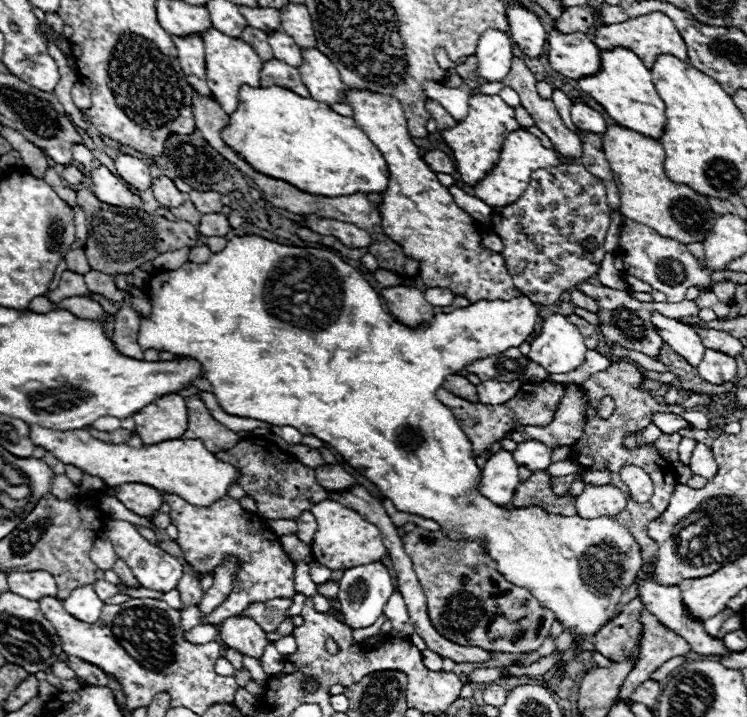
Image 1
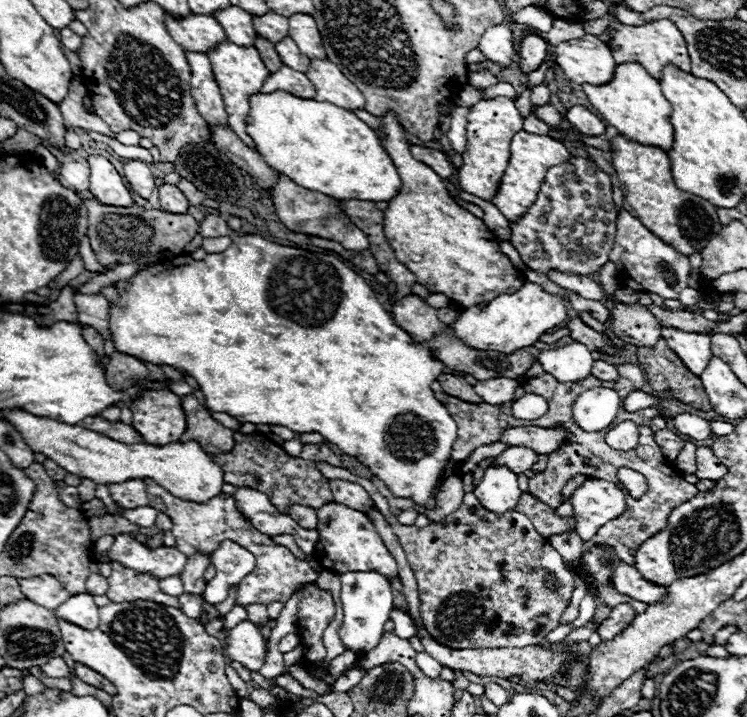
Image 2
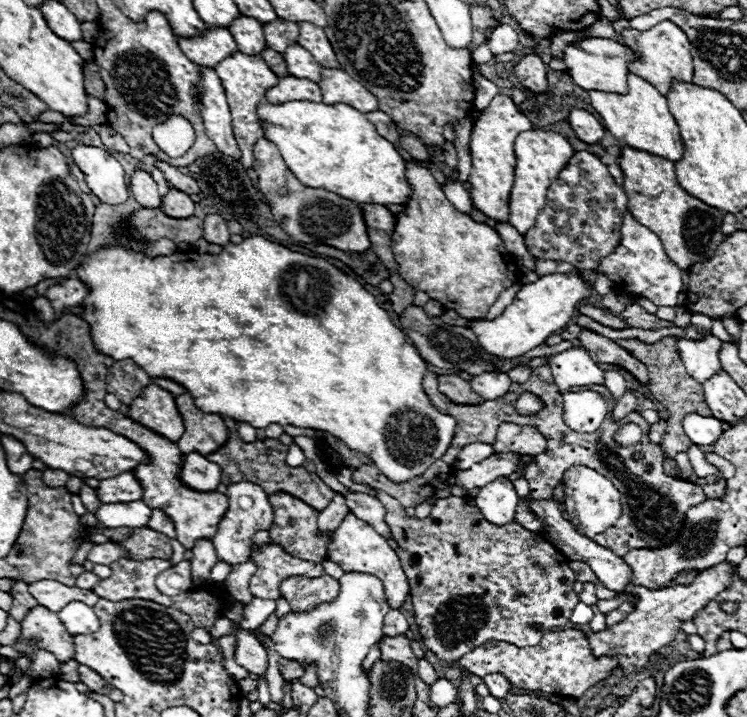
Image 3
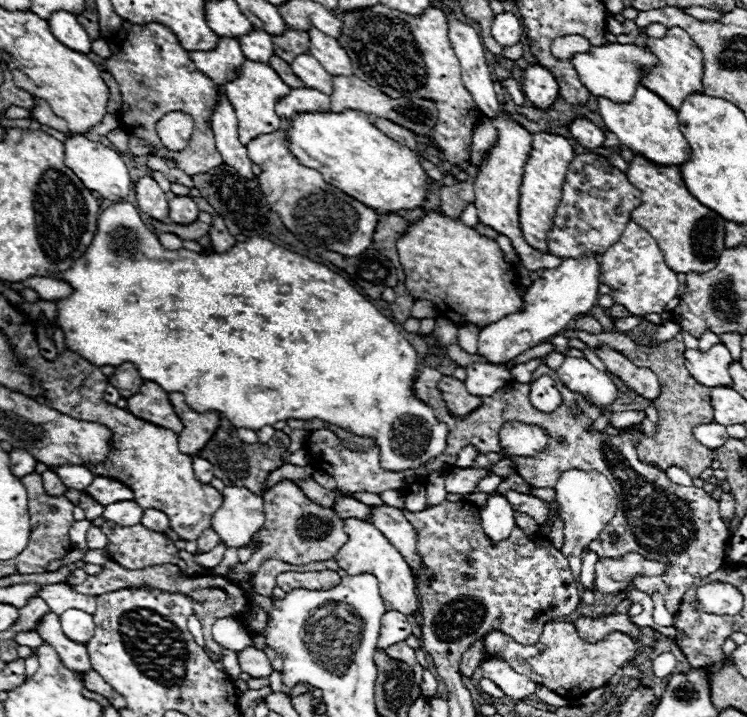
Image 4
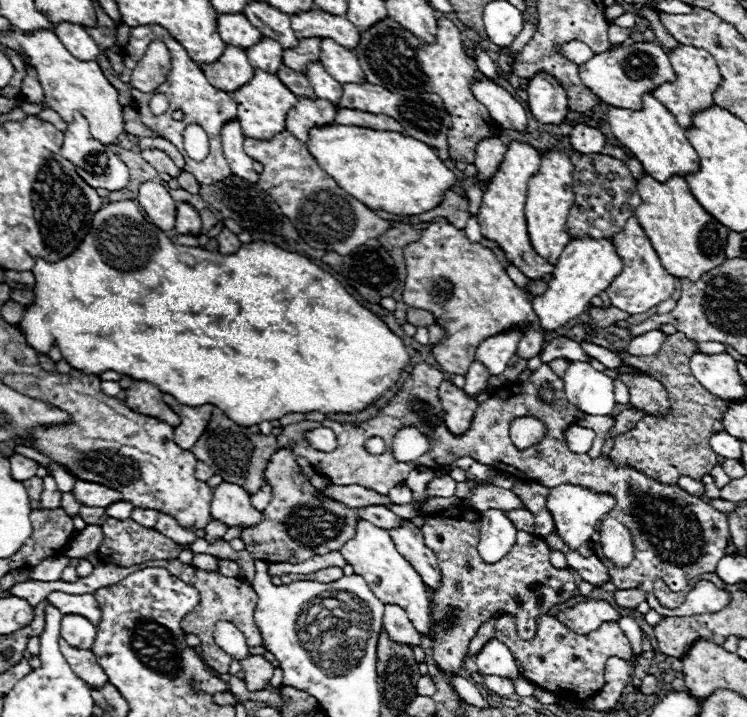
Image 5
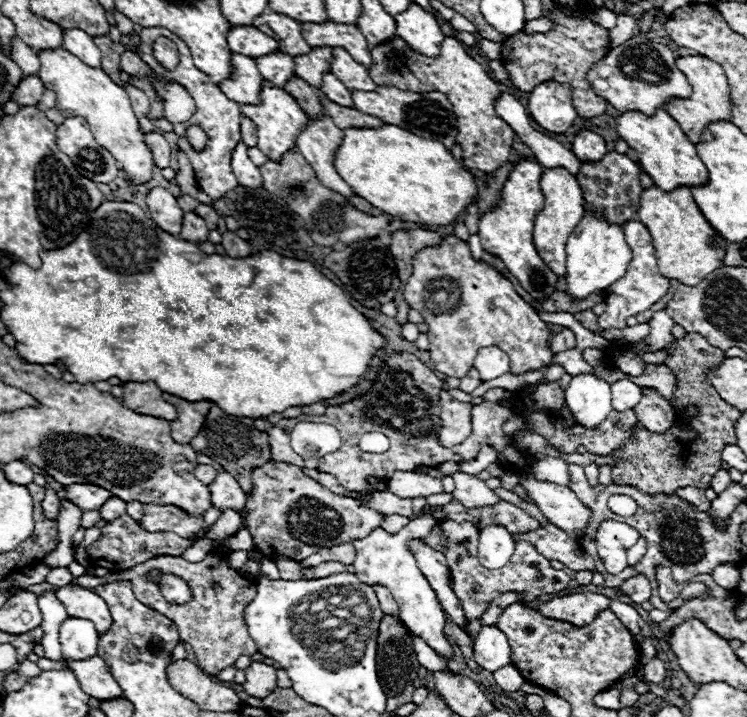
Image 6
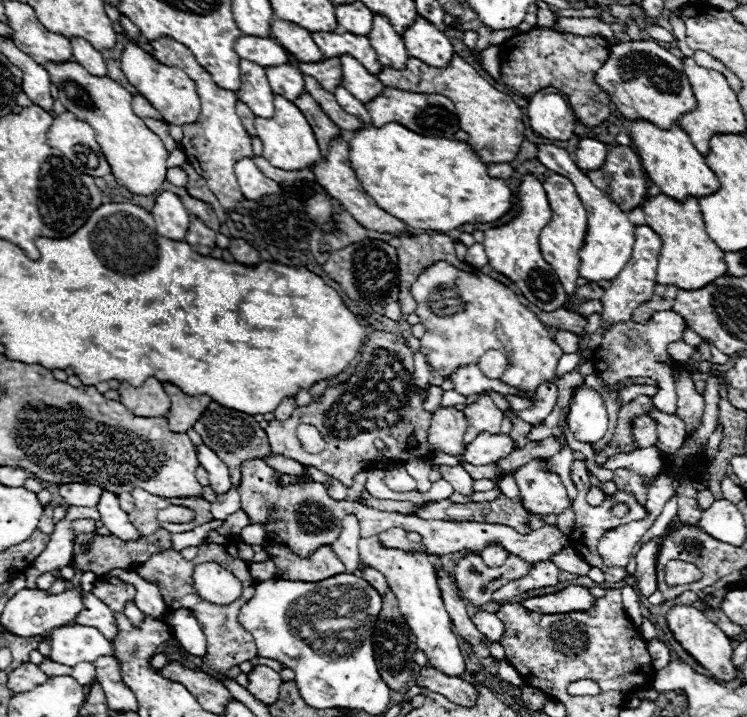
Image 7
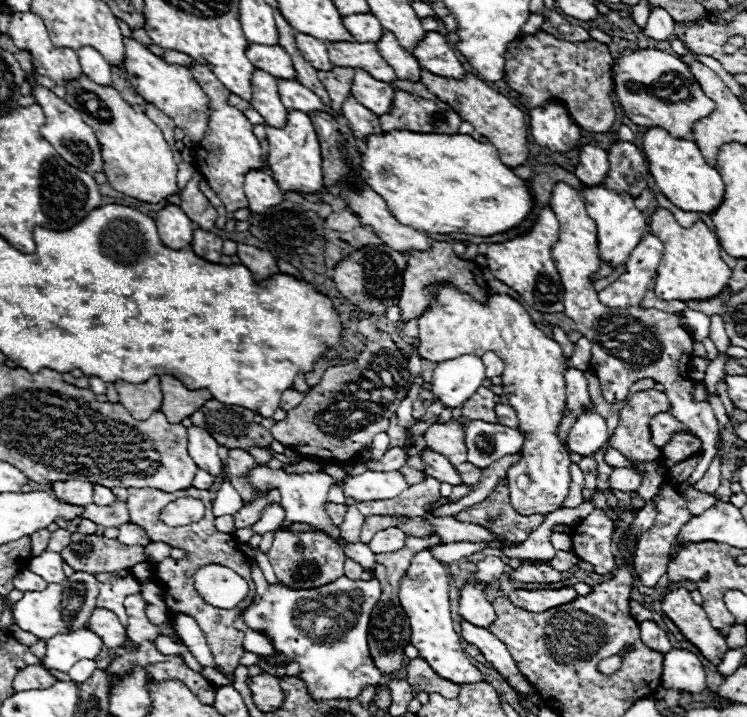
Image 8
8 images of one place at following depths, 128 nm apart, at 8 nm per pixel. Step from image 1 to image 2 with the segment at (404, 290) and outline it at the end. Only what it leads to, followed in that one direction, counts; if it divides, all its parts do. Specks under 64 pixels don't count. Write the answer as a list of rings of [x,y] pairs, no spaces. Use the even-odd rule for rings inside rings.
[[[416,294],[404,296],[404,300],[398,300],[392,304],[392,318],[394,322],[404,328],[414,340],[426,340],[430,342],[430,348],[434,350],[434,356],[442,360],[448,368],[460,370],[464,374],[472,374],[476,380],[488,380],[490,376],[508,376],[508,378],[518,378],[526,374],[526,370],[532,366],[534,356],[530,356],[526,350],[512,352],[512,354],[502,354],[502,352],[492,352],[492,350],[474,350],[464,346],[460,340],[452,336],[452,330],[446,330],[446,324],[442,324],[436,316],[436,310],[426,304]]]

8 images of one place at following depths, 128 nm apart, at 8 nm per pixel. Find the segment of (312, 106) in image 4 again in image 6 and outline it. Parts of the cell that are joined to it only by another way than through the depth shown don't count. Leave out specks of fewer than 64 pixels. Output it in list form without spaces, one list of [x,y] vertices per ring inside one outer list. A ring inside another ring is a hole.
[[[328,114],[318,116],[316,120],[308,120],[306,128],[298,134],[296,146],[302,156],[310,162],[316,176],[324,186],[336,190],[344,196],[354,196],[352,188],[338,176],[332,156],[342,140],[342,130],[332,122]]]

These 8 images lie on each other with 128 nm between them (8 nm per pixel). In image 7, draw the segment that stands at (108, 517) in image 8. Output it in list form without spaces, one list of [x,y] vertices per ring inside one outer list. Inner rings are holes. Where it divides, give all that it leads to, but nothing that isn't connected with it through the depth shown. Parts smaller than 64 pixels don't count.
[[[68,508],[66,516],[56,522],[52,538],[44,552],[34,560],[24,571],[28,589],[36,588],[36,579],[50,570],[62,570],[72,562],[72,548],[74,548],[74,530],[72,522],[78,518],[92,518],[98,520],[100,514],[96,508]]]

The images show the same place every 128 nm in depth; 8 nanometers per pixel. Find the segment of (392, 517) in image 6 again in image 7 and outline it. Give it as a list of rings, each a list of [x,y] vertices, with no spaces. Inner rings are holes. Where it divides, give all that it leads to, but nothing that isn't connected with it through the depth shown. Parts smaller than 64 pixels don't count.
[[[388,528],[386,532],[380,534],[380,540],[384,546],[390,546],[390,548],[404,548],[404,550],[412,550],[414,544],[410,544],[406,540],[406,532],[402,528]]]

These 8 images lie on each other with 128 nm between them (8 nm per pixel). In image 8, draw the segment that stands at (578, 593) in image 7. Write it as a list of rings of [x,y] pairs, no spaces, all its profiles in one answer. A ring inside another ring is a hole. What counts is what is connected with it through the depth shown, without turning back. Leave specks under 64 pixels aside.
[[[566,586],[560,590],[512,590],[508,598],[528,610],[528,612],[544,612],[550,608],[556,608],[560,604],[568,604],[570,600],[576,600],[578,594],[574,586]]]

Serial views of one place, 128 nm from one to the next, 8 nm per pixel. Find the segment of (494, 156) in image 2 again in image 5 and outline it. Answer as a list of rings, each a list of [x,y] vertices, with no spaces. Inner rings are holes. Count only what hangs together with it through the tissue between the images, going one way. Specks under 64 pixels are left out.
[[[512,140],[508,144],[508,150],[504,154],[500,168],[496,170],[496,174],[490,178],[488,186],[484,188],[482,204],[478,210],[478,222],[480,222],[482,234],[490,240],[496,240],[500,248],[504,250],[508,262],[512,262],[524,276],[534,278],[534,280],[554,270],[554,264],[548,264],[548,260],[544,260],[542,256],[534,252],[528,238],[528,230],[526,230],[524,204],[526,204],[526,194],[528,194],[528,180],[538,168],[540,168],[540,152],[528,142]]]

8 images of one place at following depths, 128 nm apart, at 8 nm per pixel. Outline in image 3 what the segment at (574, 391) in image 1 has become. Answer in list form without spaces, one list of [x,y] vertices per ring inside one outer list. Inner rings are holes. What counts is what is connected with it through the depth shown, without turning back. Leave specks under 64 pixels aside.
[[[500,424],[498,436],[494,442],[494,452],[516,452],[538,456],[546,452],[546,438],[532,426]]]

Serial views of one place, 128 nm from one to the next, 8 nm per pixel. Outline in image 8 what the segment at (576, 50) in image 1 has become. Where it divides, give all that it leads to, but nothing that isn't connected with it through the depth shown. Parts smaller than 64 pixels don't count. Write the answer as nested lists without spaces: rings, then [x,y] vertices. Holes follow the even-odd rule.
[[[654,48],[624,50],[612,64],[614,92],[624,108],[624,114],[638,126],[658,126],[668,130],[676,138],[690,138],[696,120],[708,116],[714,110],[714,102],[700,92],[700,84],[692,76],[688,64],[678,56],[672,56]]]

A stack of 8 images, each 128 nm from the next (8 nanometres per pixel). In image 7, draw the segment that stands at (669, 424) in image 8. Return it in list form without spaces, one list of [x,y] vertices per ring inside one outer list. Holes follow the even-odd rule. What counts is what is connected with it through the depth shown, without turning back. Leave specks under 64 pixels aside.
[[[638,416],[632,420],[632,440],[638,448],[656,444],[656,424],[650,416]]]

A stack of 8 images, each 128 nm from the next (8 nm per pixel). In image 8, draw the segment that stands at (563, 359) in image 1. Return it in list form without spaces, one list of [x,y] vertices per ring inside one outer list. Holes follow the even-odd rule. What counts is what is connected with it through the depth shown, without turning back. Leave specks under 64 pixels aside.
[[[588,408],[586,412],[582,412],[568,434],[570,452],[578,452],[582,456],[598,452],[606,442],[606,420],[596,412],[596,408]]]

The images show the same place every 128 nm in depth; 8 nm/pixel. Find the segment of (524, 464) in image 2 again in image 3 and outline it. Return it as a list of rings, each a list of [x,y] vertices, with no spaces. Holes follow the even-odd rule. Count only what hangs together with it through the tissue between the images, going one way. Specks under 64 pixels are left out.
[[[500,452],[500,456],[492,454],[490,458],[486,458],[480,464],[474,464],[470,470],[458,470],[452,476],[452,484],[454,486],[464,486],[466,490],[470,488],[482,488],[484,484],[496,480],[498,476],[510,476],[512,472],[516,472],[520,464],[520,456],[516,456],[514,452]]]

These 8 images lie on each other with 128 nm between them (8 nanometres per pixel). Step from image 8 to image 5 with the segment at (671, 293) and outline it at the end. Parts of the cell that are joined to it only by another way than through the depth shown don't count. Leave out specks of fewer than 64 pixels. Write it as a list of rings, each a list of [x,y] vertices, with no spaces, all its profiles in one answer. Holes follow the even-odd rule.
[[[644,172],[642,178],[636,180],[636,190],[640,192],[642,204],[636,208],[634,216],[636,220],[640,220],[644,232],[648,232],[652,246],[660,256],[660,262],[672,276],[688,278],[694,282],[702,274],[724,262],[726,236],[730,230],[724,228],[714,216],[704,212],[682,176],[674,176],[672,180],[668,180],[668,184],[660,184]]]

